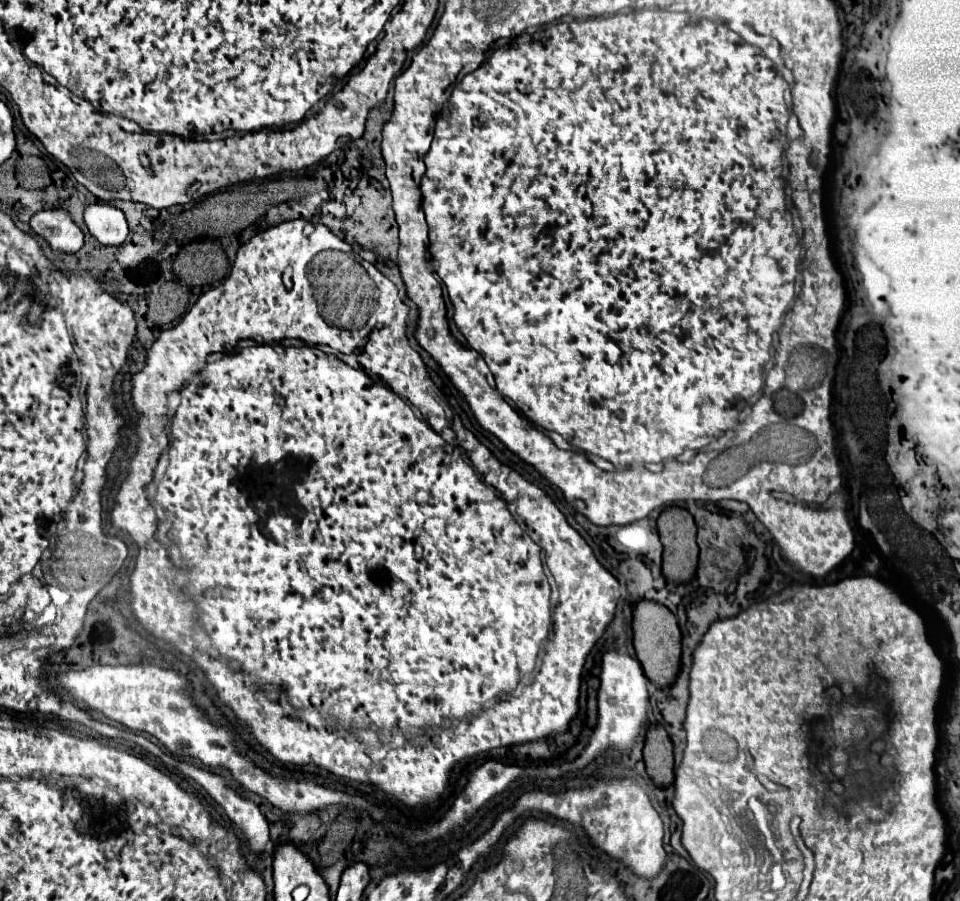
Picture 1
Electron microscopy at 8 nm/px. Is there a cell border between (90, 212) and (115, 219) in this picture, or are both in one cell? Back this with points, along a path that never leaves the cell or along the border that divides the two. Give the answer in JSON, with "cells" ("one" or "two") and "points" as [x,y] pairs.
{"cells":"one","points":[[103,214]]}

